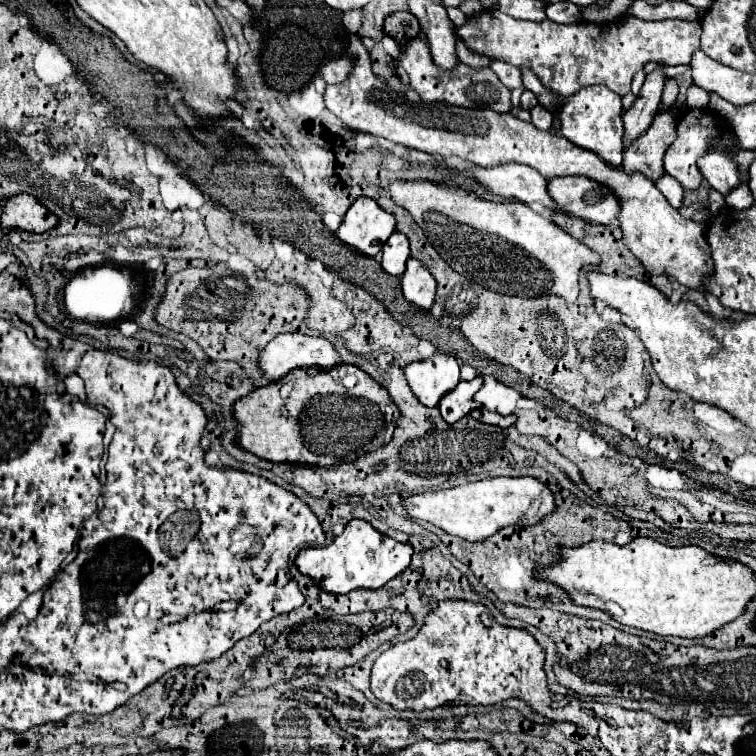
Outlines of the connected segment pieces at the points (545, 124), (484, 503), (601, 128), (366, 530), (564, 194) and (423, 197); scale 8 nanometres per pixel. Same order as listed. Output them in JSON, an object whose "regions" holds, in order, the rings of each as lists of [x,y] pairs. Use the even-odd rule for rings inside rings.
{"regions":[[[[540,104],[536,108],[532,108],[530,114],[532,114],[532,122],[534,122],[536,128],[540,128],[540,130],[550,130],[552,128],[552,116],[546,114],[546,110]]],[[[488,478],[448,490],[408,496],[402,500],[402,506],[412,518],[426,520],[444,532],[468,542],[478,542],[504,526],[530,526],[540,522],[554,510],[554,496],[548,486],[536,478]]],[[[522,68],[522,78],[524,78],[524,88],[534,92],[538,102],[552,116],[558,116],[560,134],[566,140],[570,140],[572,144],[576,144],[580,148],[586,148],[586,150],[598,154],[612,168],[622,166],[622,152],[624,152],[624,144],[622,144],[622,102],[620,102],[620,96],[616,92],[612,92],[606,86],[588,86],[588,88],[582,88],[580,92],[576,92],[574,96],[562,98],[562,96],[550,92],[550,88],[546,88],[534,76],[534,72],[530,72],[528,68]]],[[[352,520],[346,524],[344,532],[334,538],[330,546],[300,550],[294,564],[300,570],[300,574],[312,578],[324,592],[348,594],[356,588],[382,588],[388,580],[392,580],[394,576],[408,568],[412,552],[414,550],[408,544],[402,544],[394,538],[380,534],[368,522]]],[[[558,176],[548,182],[548,194],[556,202],[558,208],[568,212],[570,216],[582,218],[590,224],[608,224],[614,218],[618,218],[620,204],[616,196],[602,184],[594,184],[592,180],[586,180],[584,176]]],[[[398,180],[390,188],[392,200],[406,208],[418,226],[426,232],[430,244],[438,250],[438,254],[462,276],[468,280],[506,296],[520,298],[536,298],[536,296],[560,296],[566,302],[574,302],[578,298],[578,274],[582,268],[592,268],[600,264],[600,256],[594,254],[586,244],[572,238],[566,230],[556,226],[552,220],[536,214],[528,204],[522,202],[488,202],[466,194],[464,190],[456,190],[444,184],[432,182],[404,182]]]]}

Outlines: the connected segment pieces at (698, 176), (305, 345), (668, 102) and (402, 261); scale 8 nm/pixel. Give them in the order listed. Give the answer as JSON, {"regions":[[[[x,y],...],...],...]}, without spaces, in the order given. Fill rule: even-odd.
{"regions":[[[[706,106],[706,108],[692,108],[686,114],[682,114],[678,118],[678,124],[676,124],[676,140],[668,148],[668,162],[664,162],[666,174],[670,174],[672,178],[676,178],[684,188],[698,190],[700,182],[704,178],[702,172],[700,172],[700,168],[698,168],[698,158],[708,152],[710,140],[714,140],[714,138],[722,138],[726,144],[730,144],[730,142],[736,140],[736,136],[730,134],[724,128],[718,112],[714,112],[710,106]]],[[[280,334],[266,344],[258,358],[264,378],[286,376],[294,368],[330,368],[338,364],[338,352],[326,338],[306,334]]],[[[666,80],[664,84],[664,94],[662,94],[662,106],[672,106],[678,98],[678,84],[676,80]]],[[[394,232],[382,246],[382,260],[380,260],[382,268],[392,276],[402,276],[408,258],[410,258],[408,238],[400,232]]]]}

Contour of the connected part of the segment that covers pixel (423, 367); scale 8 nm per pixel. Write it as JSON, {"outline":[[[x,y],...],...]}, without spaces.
{"outline":[[[436,352],[428,360],[412,362],[404,368],[410,390],[428,408],[438,406],[440,398],[456,388],[460,382],[458,374],[460,370],[456,358],[442,352]]]}

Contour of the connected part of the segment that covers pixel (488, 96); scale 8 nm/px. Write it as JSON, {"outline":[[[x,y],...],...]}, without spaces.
{"outline":[[[422,34],[410,40],[402,48],[402,56],[394,60],[392,66],[406,70],[410,78],[410,86],[422,96],[424,102],[440,100],[440,102],[462,106],[462,108],[490,108],[498,114],[508,114],[512,110],[510,88],[506,88],[490,68],[474,70],[460,62],[458,68],[454,68],[454,72],[438,72],[438,68],[430,64],[430,52],[426,52],[426,40],[422,40]]]}

